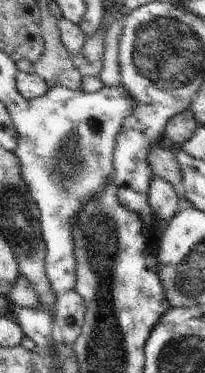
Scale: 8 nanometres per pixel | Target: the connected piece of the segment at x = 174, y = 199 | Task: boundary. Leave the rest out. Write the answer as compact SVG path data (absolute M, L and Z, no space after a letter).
M155 176L150 183L148 202L157 219L170 222L178 212L179 193L164 179Z

